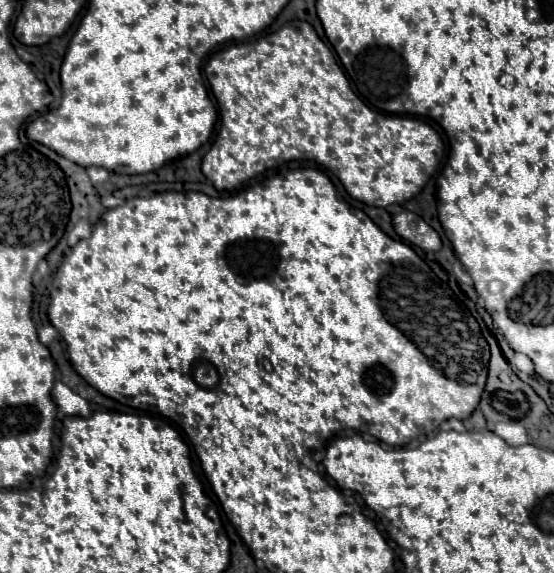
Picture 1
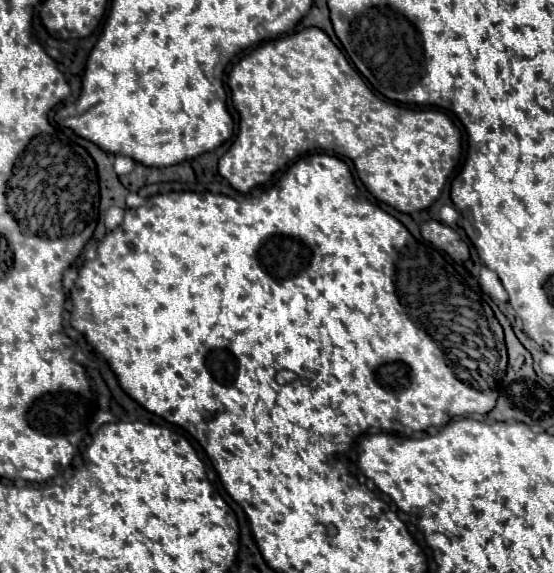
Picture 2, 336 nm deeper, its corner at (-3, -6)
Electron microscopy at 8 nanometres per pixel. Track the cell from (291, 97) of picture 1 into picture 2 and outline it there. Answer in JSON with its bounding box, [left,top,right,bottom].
[218,27,460,213]

